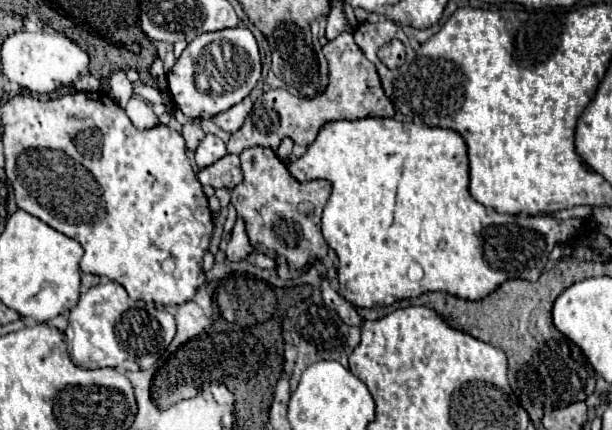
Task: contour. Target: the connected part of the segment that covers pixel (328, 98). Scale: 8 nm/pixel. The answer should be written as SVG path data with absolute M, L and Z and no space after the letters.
M342 32L324 48L328 62L328 88L314 98L298 98L286 90L268 90L256 102L238 132L228 140L228 154L240 154L246 148L266 146L278 150L282 138L292 138L296 144L308 146L314 142L318 130L330 120L360 120L360 118L386 118L394 116L394 106L384 96L376 66L356 46L352 32Z

